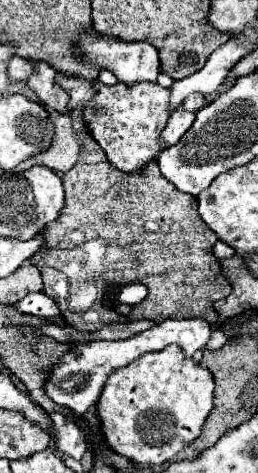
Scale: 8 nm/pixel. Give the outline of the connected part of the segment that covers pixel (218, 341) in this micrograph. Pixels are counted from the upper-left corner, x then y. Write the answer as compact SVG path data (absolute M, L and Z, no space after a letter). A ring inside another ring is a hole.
M218 328L218 330L212 332L212 336L210 336L210 340L208 340L208 344L204 348L206 350L220 350L226 344L226 340L228 340L228 334Z

